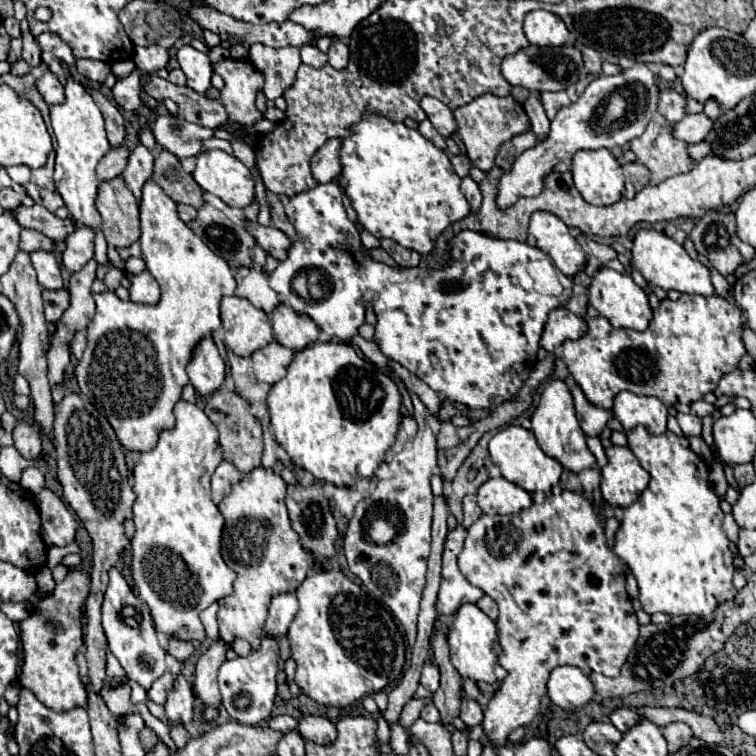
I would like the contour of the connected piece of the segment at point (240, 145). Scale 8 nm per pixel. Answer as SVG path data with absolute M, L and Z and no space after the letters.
M231 139L229 143L231 143L231 147L233 147L233 155L235 155L241 163L245 163L251 171L257 171L253 149L251 149L245 141L241 141L241 139Z

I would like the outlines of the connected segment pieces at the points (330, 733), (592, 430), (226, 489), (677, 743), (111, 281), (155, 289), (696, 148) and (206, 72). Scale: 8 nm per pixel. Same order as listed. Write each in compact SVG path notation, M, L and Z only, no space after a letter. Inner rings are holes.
M305 715L305 717L301 717L297 731L299 731L299 735L305 741L315 741L317 745L329 745L337 737L335 725L329 719L317 717L317 715Z
M571 383L569 391L573 393L575 409L577 409L577 419L581 423L581 429L585 431L585 435L591 435L591 437L593 435L599 435L601 429L607 425L607 421L613 417L611 411L605 411L601 407L591 405L577 383Z
M221 461L221 465L215 469L213 477L211 477L211 497L213 503L221 503L223 497L227 497L231 493L231 485L235 481L241 479L241 473L227 461Z
M671 723L667 727L663 727L663 737L667 741L667 747L669 747L669 753L675 753L679 751L683 745L689 743L689 739L693 737L691 729L685 725L685 723Z
M111 267L111 269L109 269L109 273L105 275L103 283L107 285L107 289L109 289L109 291L115 291L115 289L121 285L121 277L123 277L121 269L117 269L117 267Z
M123 271L125 277L129 277L131 281L131 287L129 287L129 301L133 303L147 303L147 305L153 305L159 301L159 285L157 281L151 277L151 273L143 271L143 273L129 273L129 271Z
M701 141L701 143L689 145L689 147L687 147L687 153L689 153L689 157L691 157L693 161L697 161L697 163L699 163L703 157L707 157L707 155L711 153L711 147L709 147L707 143L703 143L703 141Z
M183 45L177 51L177 61L181 71L187 77L187 87L195 93L205 93L211 87L213 67L205 53L193 49L191 45Z

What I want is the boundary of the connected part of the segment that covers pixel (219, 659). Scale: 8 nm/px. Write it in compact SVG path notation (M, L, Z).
M217 639L211 643L211 647L197 661L193 689L205 703L205 713L203 713L205 721L211 721L217 717L217 705L221 703L221 693L219 693L219 685L217 685L217 671L223 665L229 649L231 649L229 643Z

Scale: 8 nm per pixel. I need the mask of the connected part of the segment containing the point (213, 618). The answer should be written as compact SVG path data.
M213 603L211 607L207 607L207 609L201 613L203 627L205 627L205 631L207 631L207 637L211 637L211 639L217 639L217 637L219 637L219 629L217 629L217 609L219 609L219 605Z

